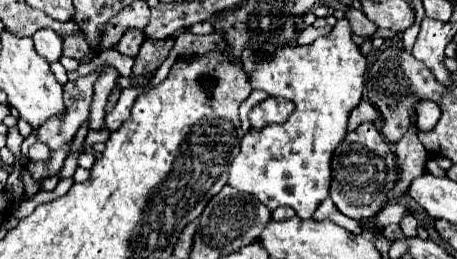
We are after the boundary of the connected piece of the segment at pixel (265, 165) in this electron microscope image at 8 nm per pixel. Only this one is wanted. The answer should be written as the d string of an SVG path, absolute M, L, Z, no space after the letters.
M341 18L327 36L317 38L309 46L285 44L277 46L273 54L243 50L241 62L245 66L245 74L249 74L249 84L253 86L253 90L263 90L273 98L283 96L295 104L295 110L283 124L271 124L263 126L261 130L249 130L243 136L241 150L235 156L229 170L229 184L239 192L257 196L269 210L275 210L277 206L291 206L299 218L311 218L317 204L329 196L331 154L337 148L337 144L345 138L349 112L361 100L367 60L359 52L359 46L353 42L353 30L349 26L349 20Z

